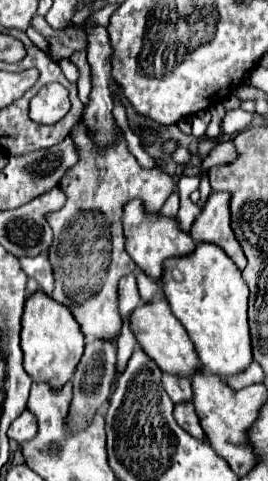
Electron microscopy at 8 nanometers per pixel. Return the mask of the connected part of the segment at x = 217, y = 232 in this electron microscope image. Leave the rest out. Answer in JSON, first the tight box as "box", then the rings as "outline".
{"box":[191,192,245,270],"outline":[[[211,192],[201,214],[191,226],[191,238],[195,242],[211,242],[225,250],[225,254],[237,264],[239,270],[245,268],[245,254],[231,230],[231,210],[229,210],[231,194],[227,192]]]}

